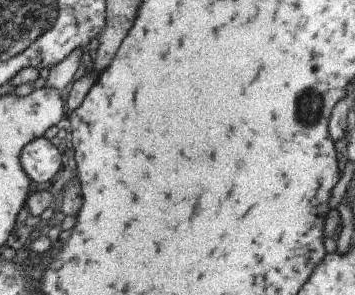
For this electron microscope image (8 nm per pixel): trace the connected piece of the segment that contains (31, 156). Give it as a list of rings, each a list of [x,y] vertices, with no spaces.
[[[40,137],[22,147],[19,163],[29,180],[47,183],[60,168],[60,155],[48,139]]]

